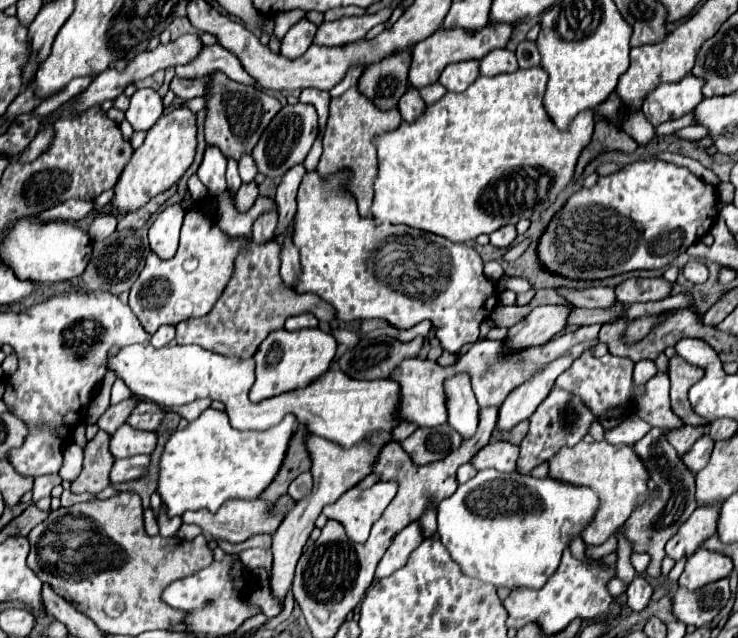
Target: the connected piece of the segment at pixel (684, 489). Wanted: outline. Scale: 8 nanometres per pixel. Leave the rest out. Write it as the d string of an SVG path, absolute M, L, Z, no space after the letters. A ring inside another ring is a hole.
M652 428L648 432L648 436L644 436L644 440L636 442L634 452L638 454L638 458L642 460L642 464L648 470L648 488L650 490L658 488L660 492L654 498L648 498L644 504L636 506L636 510L632 512L628 522L624 524L624 534L628 536L628 540L632 540L634 552L650 554L652 560L648 564L648 576L658 578L662 558L666 556L666 552L664 552L666 542L676 534L680 524L684 524L684 520L688 520L688 516L698 506L696 496L694 496L696 476L684 466L684 462L680 460L676 450L670 446L670 442L666 440L666 436L660 428Z

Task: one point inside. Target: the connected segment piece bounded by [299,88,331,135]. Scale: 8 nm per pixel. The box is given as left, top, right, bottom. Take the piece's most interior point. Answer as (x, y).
(319, 99)

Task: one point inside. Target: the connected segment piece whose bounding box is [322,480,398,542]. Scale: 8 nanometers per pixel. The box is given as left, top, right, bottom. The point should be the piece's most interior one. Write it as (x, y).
(357, 509)

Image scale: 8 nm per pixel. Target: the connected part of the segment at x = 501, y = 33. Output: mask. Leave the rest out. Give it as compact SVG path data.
M486 24L478 32L468 32L464 28L438 28L432 36L420 40L414 50L412 50L412 66L410 66L410 84L414 88L424 88L428 84L434 84L442 70L452 64L452 62L462 62L462 60L480 60L484 54L488 54L494 48L506 48L508 40L512 38L514 26L510 24Z

